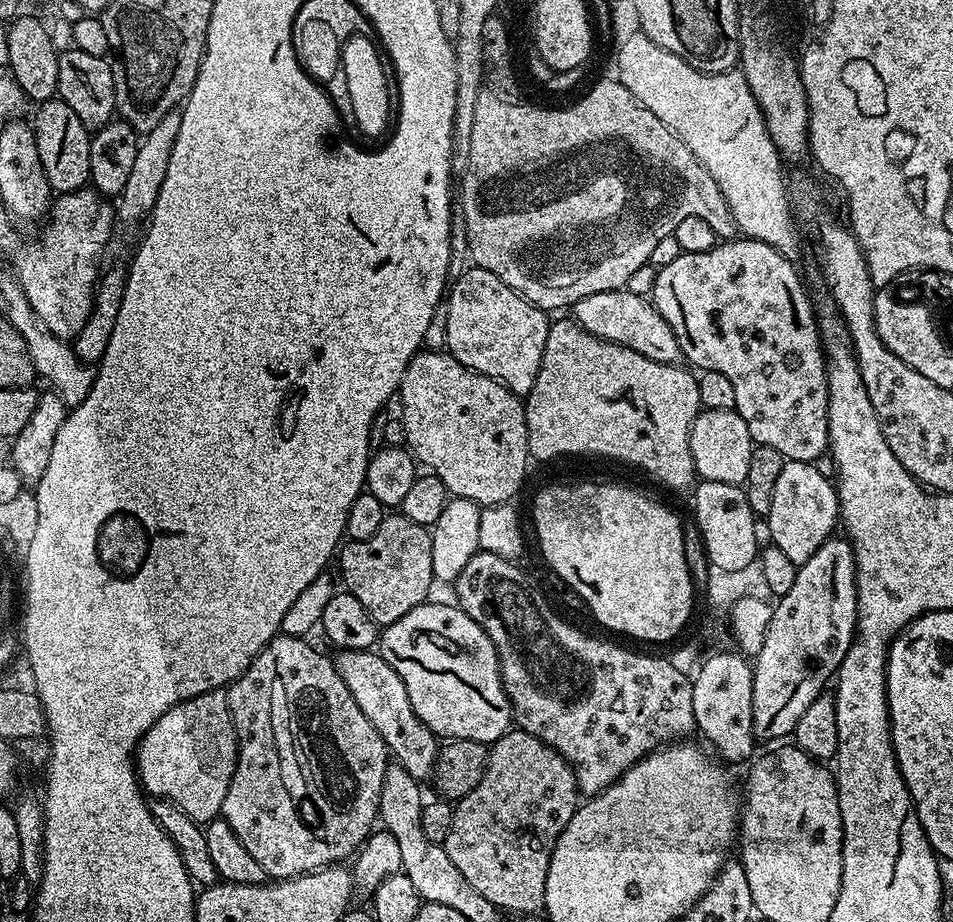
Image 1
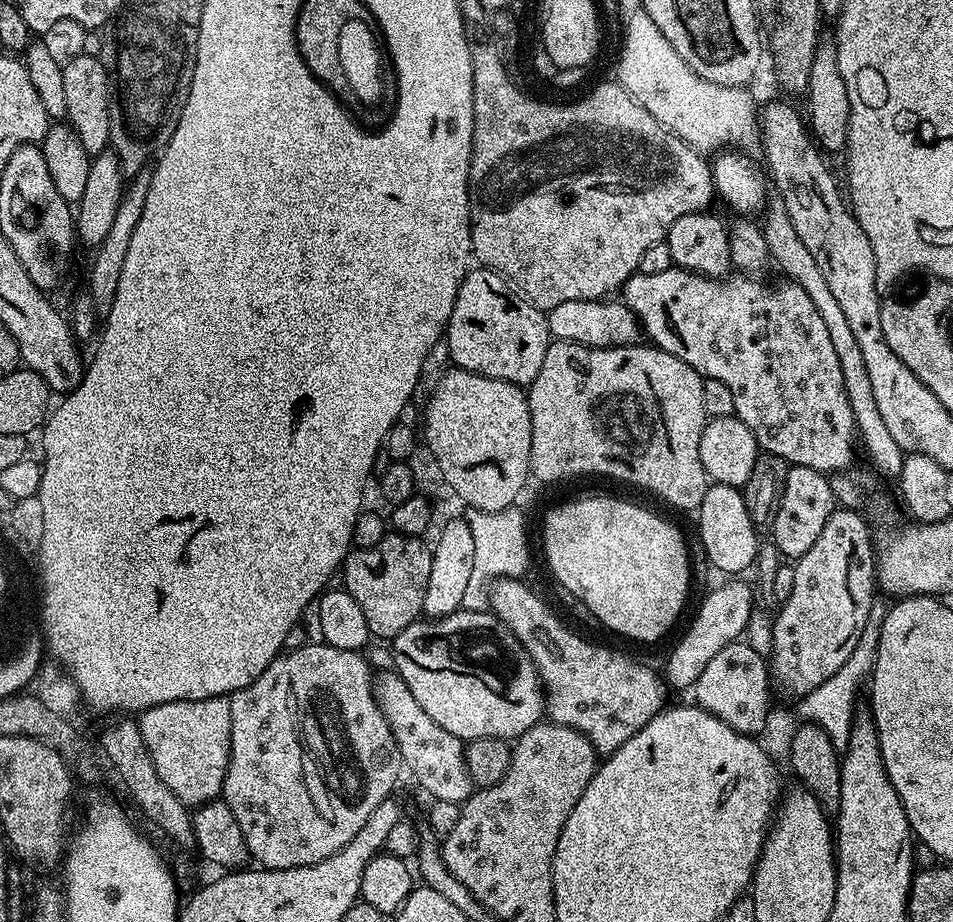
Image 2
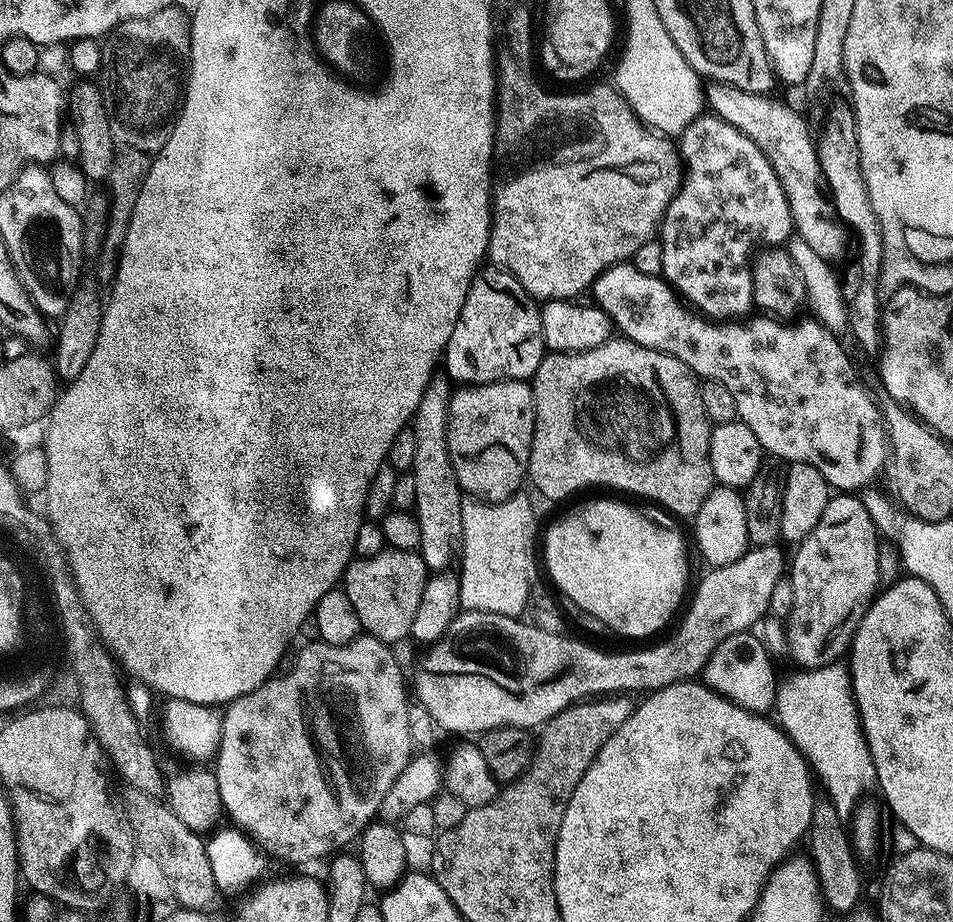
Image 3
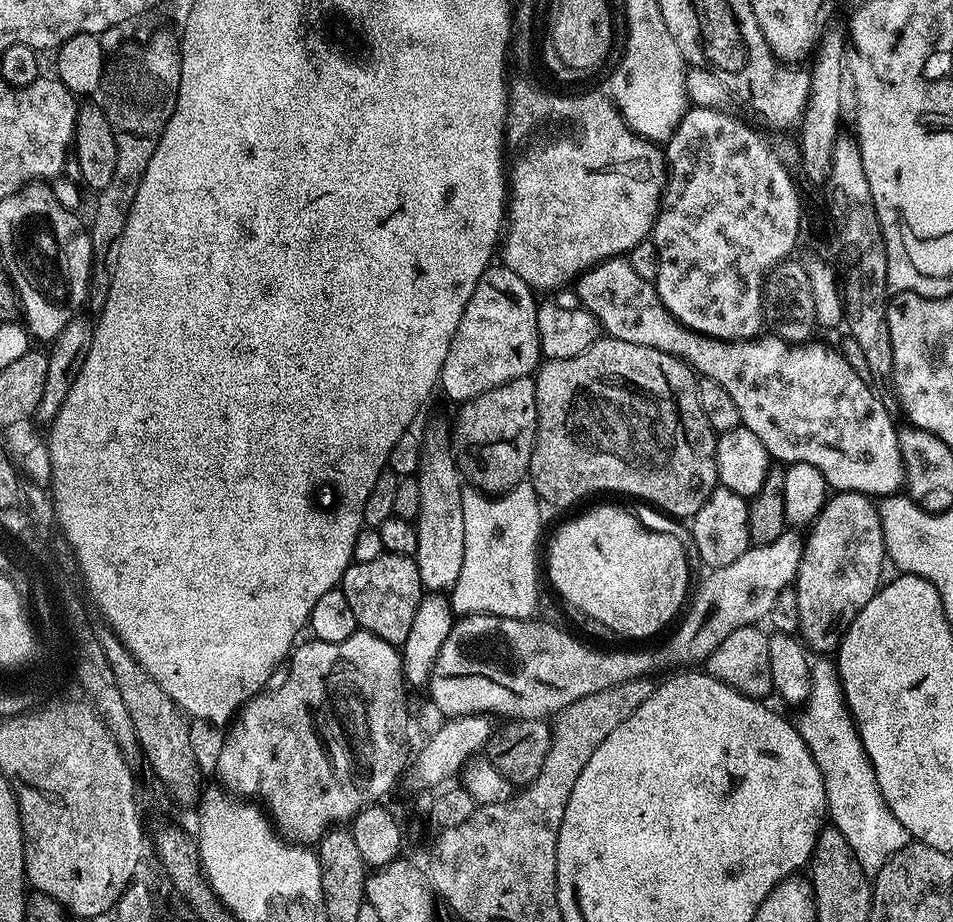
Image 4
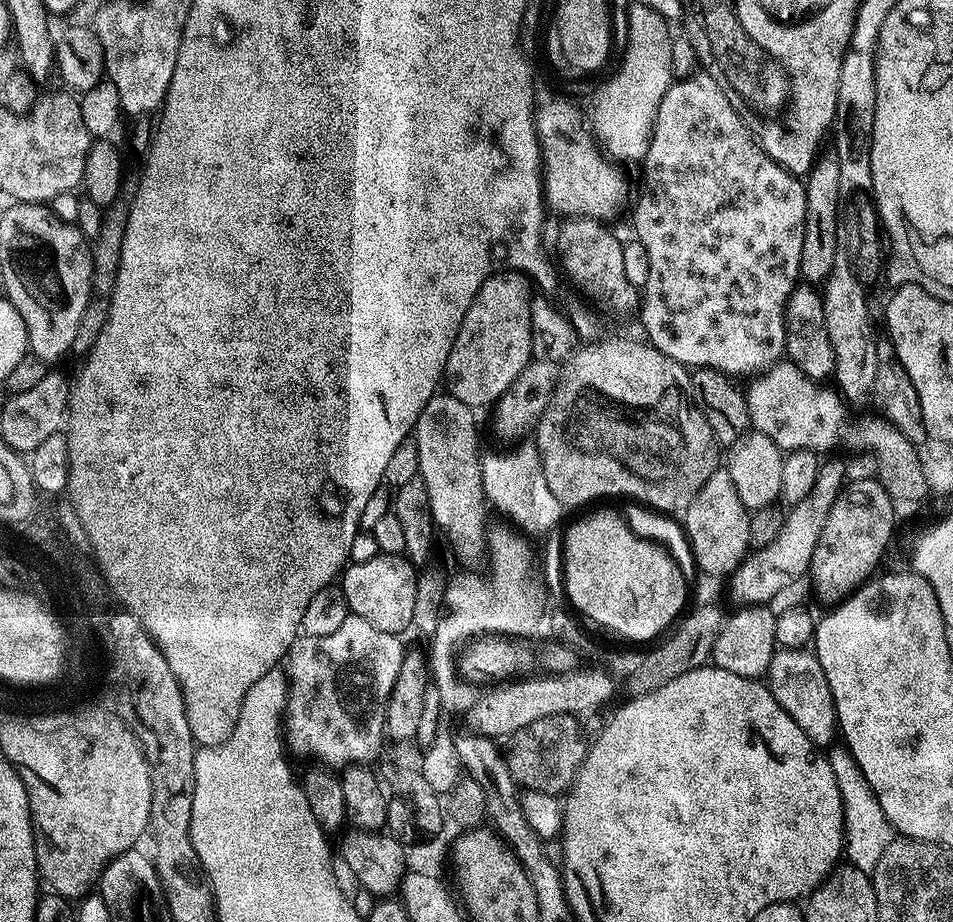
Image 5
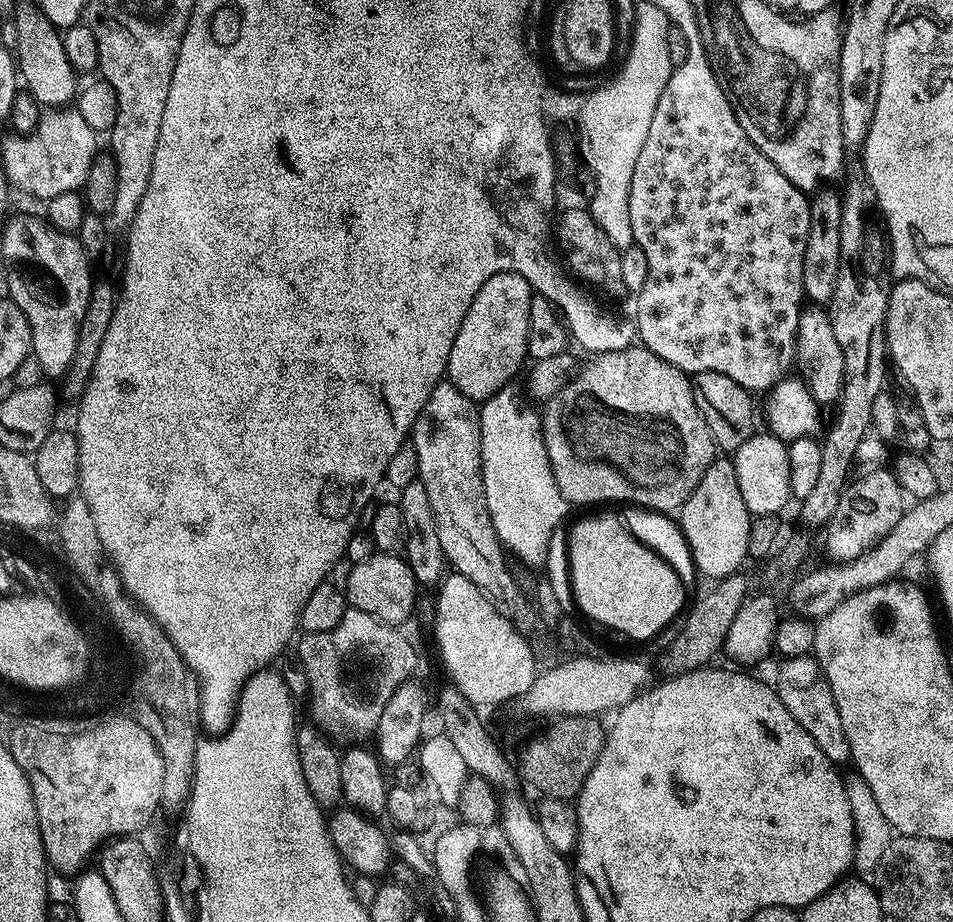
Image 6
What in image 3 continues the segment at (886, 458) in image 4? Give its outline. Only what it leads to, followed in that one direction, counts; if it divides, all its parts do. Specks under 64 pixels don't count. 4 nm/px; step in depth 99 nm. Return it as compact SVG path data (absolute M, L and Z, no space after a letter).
M630 262L615 264L612 268L608 268L599 279L593 282L590 296L593 296L591 299L594 301L595 307L602 309L612 319L612 323L618 329L621 337L632 340L635 344L641 344L647 348L653 348L678 358L678 362L685 364L690 371L696 373L697 377L704 380L717 380L722 382L722 386L730 386L730 394L734 397L734 406L736 407L738 419L746 426L750 426L750 430L754 430L754 438L758 438L761 449L767 455L768 452L772 455L769 457L775 458L780 462L795 462L814 466L822 474L824 481L836 490L861 490L873 483L872 479L875 478L884 462L884 454L886 452L887 455L888 452L886 430L881 419L881 413L868 389L858 379L857 365L852 365L852 360L848 357L847 350L838 342L840 341L838 336L820 323L819 320L808 318L808 320L797 319L795 322L785 322L783 319L773 318L767 314L756 314L753 320L745 319L743 322L709 322L704 318L696 321L692 317L693 309L681 299L676 289L667 280L659 276L642 274L642 270L638 270Z

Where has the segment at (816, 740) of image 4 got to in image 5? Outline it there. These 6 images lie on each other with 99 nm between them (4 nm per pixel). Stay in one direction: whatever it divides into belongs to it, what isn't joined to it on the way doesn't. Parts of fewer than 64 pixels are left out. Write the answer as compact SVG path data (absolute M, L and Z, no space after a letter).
M847 747L829 751L828 757L831 769L838 785L839 796L842 798L843 822L844 822L844 854L847 861L856 868L866 873L871 873L878 862L878 858L885 852L886 846L894 839L894 829L886 818L873 788L866 782L866 776L862 774L857 760L848 751Z

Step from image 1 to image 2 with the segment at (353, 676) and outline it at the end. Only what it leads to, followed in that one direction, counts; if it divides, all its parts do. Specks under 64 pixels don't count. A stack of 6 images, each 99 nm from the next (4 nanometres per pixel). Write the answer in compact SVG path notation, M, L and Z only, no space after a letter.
M388 670L381 679L375 681L376 700L387 718L394 740L398 744L401 763L412 774L417 784L431 799L461 804L468 800L474 791L474 785L466 766L465 743L459 736L438 726L417 699L410 693L405 680L395 671Z

